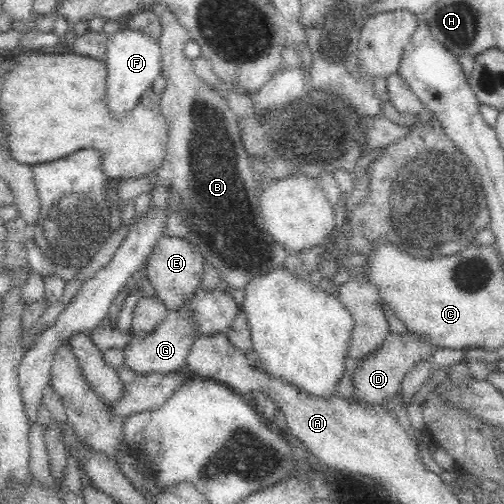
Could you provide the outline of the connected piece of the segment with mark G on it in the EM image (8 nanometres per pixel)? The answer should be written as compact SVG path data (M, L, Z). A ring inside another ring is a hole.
M186 301L177 311L168 311L162 324L146 338L137 338L135 334L130 334L130 344L123 350L125 359L122 367L128 367L137 375L156 372L168 374L178 371L185 367L186 356L190 354L190 348L192 348L197 335L194 315Z

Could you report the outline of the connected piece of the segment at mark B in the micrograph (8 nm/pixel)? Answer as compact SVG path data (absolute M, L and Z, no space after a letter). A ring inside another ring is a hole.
M152 4L150 9L156 13L161 24L161 74L166 78L166 84L159 96L159 103L168 127L165 157L156 170L157 176L150 194L160 186L171 188L166 236L186 239L198 249L206 265L213 267L220 274L220 278L228 282L228 290L236 288L244 291L244 286L250 278L268 274L270 270L283 266L288 251L268 234L264 226L259 209L258 184L252 179L251 162L242 145L238 117L228 103L217 95L217 91L192 69L192 60L184 54L184 47L189 42L186 31L182 29L172 10L161 4Z

